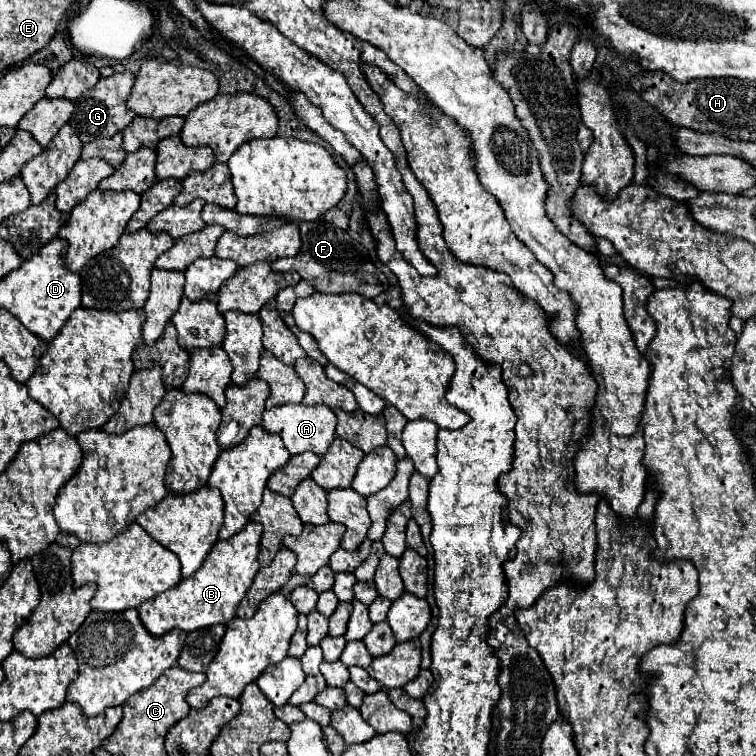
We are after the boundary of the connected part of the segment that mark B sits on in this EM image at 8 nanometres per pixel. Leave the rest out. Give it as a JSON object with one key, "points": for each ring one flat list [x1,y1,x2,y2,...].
{"points":[[249,521,245,529,233,535,231,539,217,541,209,557,205,559,205,563,195,575,191,575,189,579,183,579,171,591,163,591,157,597,145,601,137,609,145,629,151,635,159,637,171,629,181,629,189,633,189,631,211,627,217,623,229,623,235,617,237,605,245,597,253,577,259,571,259,561,257,561,259,537,261,537,261,527]]}

